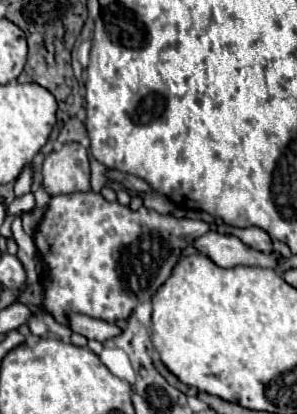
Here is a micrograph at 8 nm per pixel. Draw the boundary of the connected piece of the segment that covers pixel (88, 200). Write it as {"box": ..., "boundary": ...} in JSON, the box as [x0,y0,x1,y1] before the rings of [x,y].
{"box":[33,190,209,324],"boundary":[[[93,190],[49,198],[47,210],[43,212],[33,234],[39,258],[45,262],[47,268],[47,276],[41,278],[43,308],[59,324],[69,324],[69,314],[87,314],[105,322],[127,320],[137,304],[151,302],[159,286],[171,276],[177,260],[181,258],[181,252],[205,232],[209,232],[209,224],[203,220],[165,216],[155,210],[147,210],[145,206],[141,206],[139,210],[131,210],[117,200],[105,200],[103,194],[97,194]]]}

